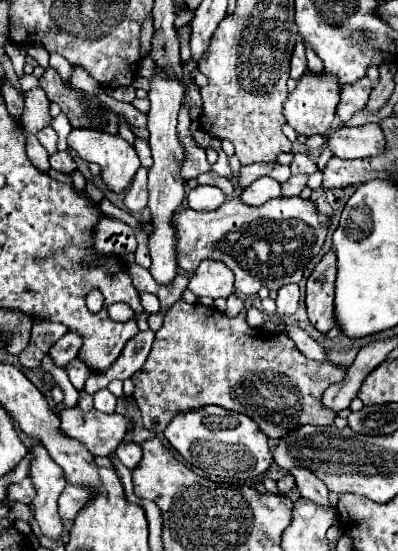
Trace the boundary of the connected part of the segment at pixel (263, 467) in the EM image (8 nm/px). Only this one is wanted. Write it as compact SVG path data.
M203 406L191 412L177 414L165 428L169 444L195 468L223 478L257 478L265 474L273 462L267 436L247 418L221 406Z

